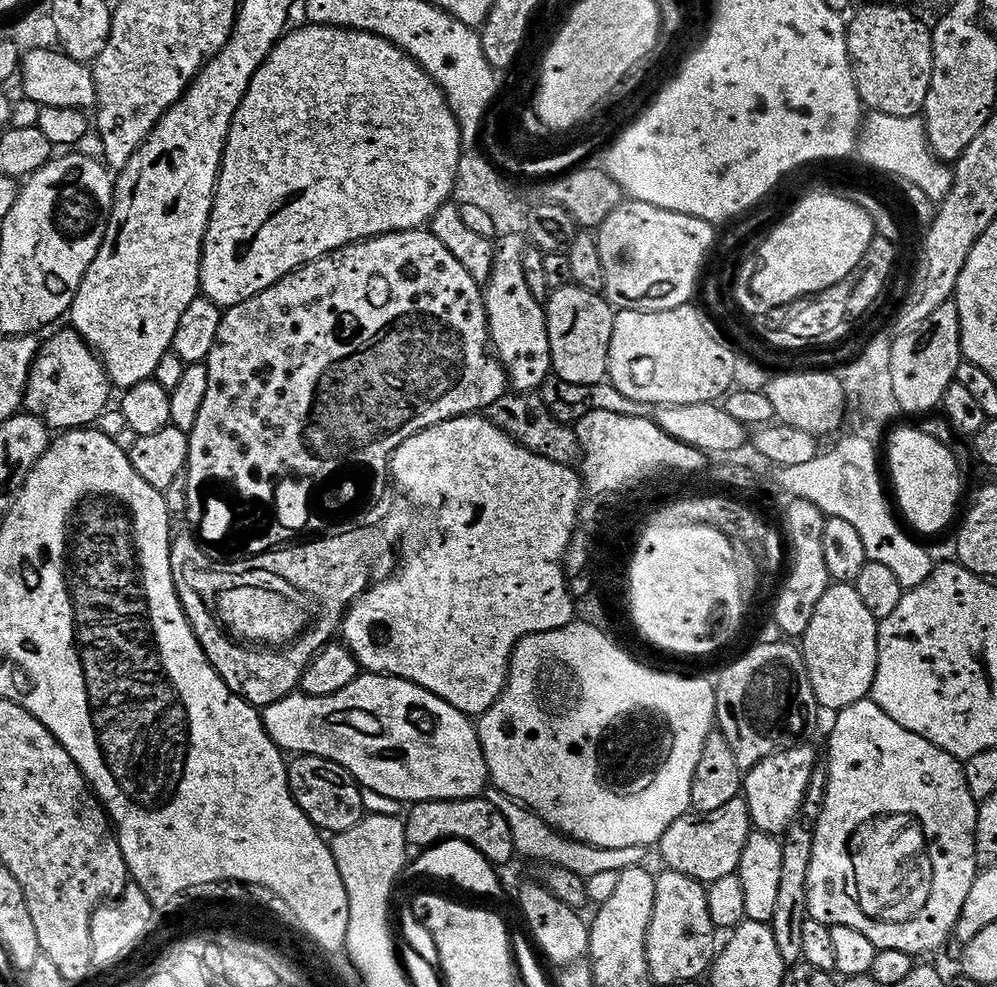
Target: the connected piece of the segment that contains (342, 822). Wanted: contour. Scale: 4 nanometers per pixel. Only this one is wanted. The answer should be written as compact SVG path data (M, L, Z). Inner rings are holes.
M296 756L293 761L288 764L288 785L292 791L292 797L296 799L300 809L308 815L310 822L324 834L339 834L350 830L350 826L358 826L358 822L366 815L366 809L364 809L365 793L356 779L342 766L338 766L338 762L330 762L326 758Z

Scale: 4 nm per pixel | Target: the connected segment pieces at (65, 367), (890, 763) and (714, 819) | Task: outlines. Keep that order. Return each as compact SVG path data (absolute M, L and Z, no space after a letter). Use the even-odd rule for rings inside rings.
M72 330L54 337L49 344L45 343L42 352L43 355L35 361L26 384L27 403L40 407L39 415L52 430L80 430L95 425L92 423L107 406L108 390L110 391L101 357Z
M871 698L851 704L849 708L843 709L839 716L841 722L844 723L844 732L836 732L832 736L832 761L828 764L828 793L824 796L824 809L821 810L820 817L816 820L816 833L812 836L812 857L806 864L807 915L809 917L820 916L820 926L847 925L853 904L861 912L865 921L878 918L884 920L883 928L872 928L872 932L884 932L884 936L888 936L885 953L909 952L910 955L916 956L919 952L932 952L935 948L942 947L957 931L959 916L978 875L978 867L976 868L978 802L970 794L970 786L964 777L964 764L946 750L931 744L926 738L907 732L905 728L898 726L898 722L894 722L894 718L887 716Z
M736 797L725 806L710 812L689 812L675 820L660 840L658 851L672 872L690 877L704 885L718 878L735 875L739 871L741 856L754 830L749 806L743 797Z

